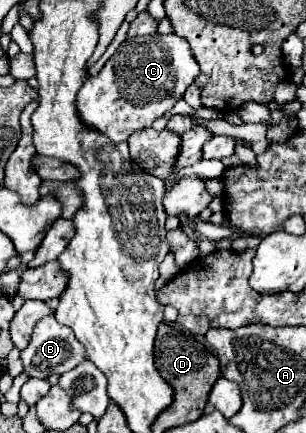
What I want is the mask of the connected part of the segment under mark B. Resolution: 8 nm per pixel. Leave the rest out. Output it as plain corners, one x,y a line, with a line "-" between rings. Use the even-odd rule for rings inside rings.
46,316
34,326
30,344
20,352
20,362
24,366
24,372
30,378
48,378
50,374
68,372
82,360
86,360
84,346
76,340
76,336
72,334
72,328
58,324
54,316

